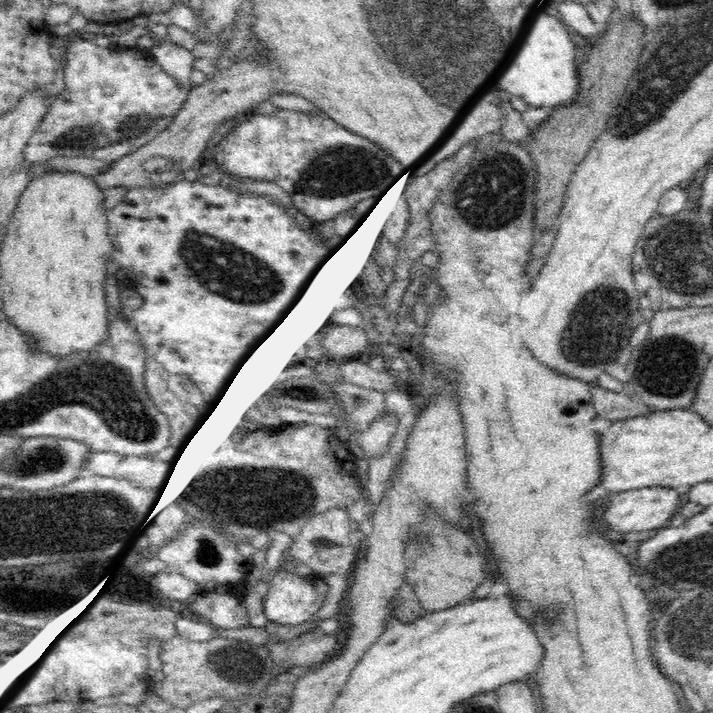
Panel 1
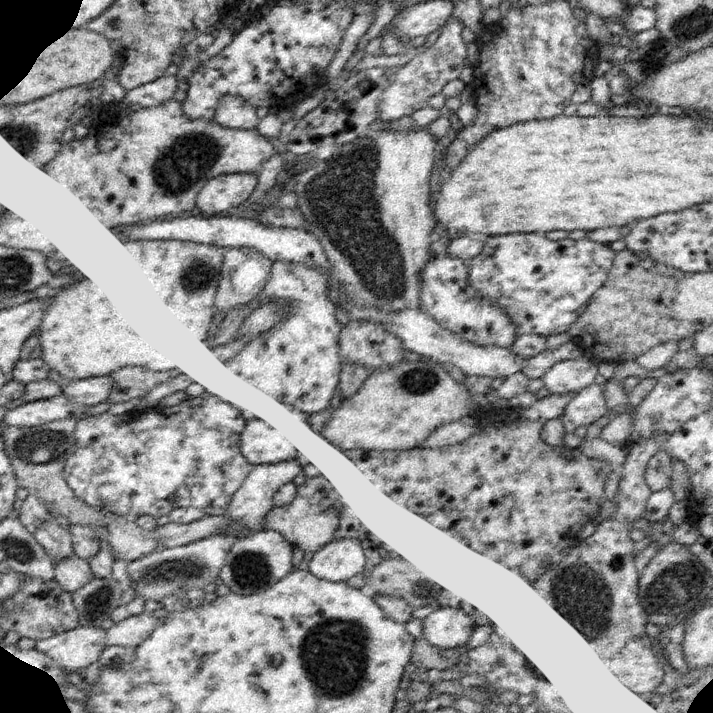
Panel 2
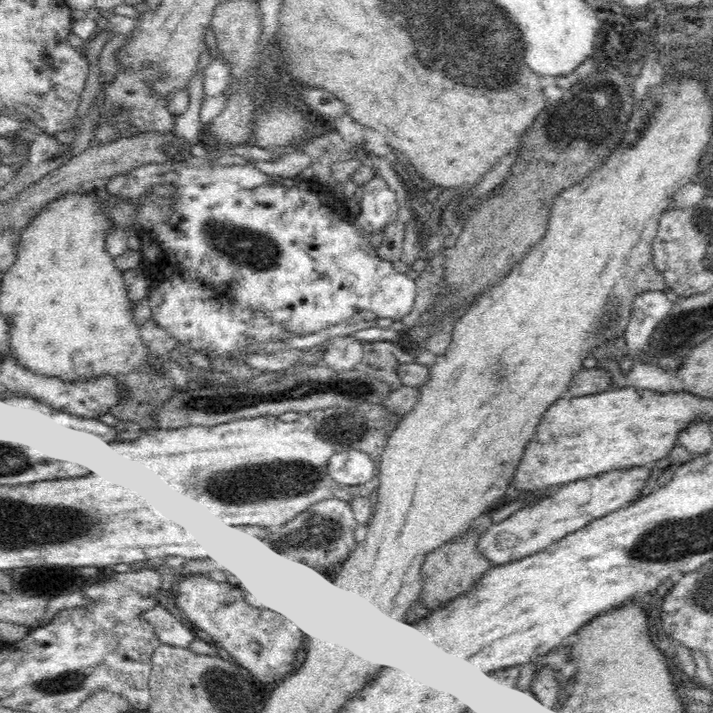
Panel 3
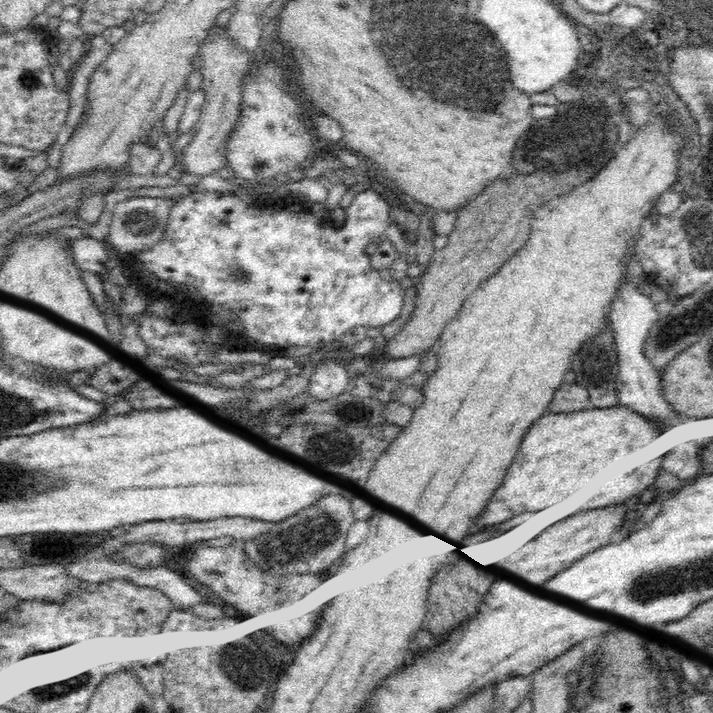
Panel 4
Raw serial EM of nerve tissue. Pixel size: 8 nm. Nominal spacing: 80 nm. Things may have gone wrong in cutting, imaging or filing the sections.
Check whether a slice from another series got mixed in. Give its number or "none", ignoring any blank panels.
2

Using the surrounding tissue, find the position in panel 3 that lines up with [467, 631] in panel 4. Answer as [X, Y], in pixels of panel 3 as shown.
[462, 615]

